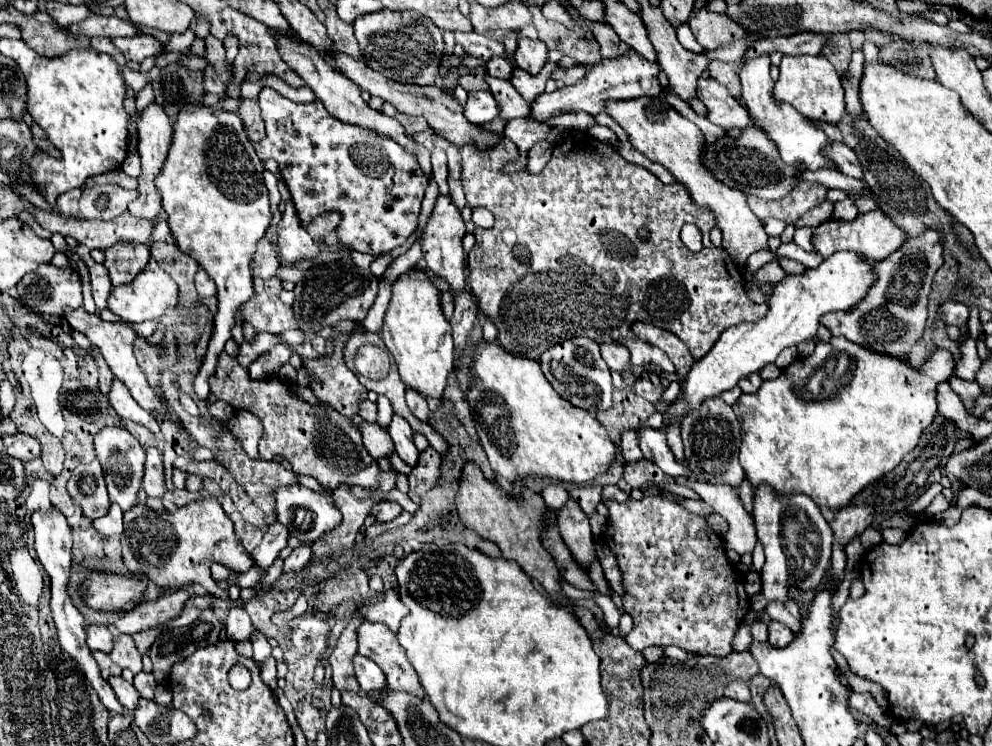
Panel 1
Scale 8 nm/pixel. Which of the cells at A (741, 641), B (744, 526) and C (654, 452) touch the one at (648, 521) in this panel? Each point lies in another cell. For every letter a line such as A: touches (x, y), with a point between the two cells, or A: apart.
A: touches (733, 637)
B: touches (723, 543)
C: apart

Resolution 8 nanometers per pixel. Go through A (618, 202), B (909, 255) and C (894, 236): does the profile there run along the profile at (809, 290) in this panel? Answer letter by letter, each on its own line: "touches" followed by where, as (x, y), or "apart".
A: touches (732, 326)
B: touches (856, 304)
C: touches (854, 251)

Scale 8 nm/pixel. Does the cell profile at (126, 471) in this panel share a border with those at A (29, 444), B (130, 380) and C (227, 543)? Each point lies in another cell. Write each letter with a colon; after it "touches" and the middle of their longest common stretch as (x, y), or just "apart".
A: apart
B: apart
C: touches (131, 507)

